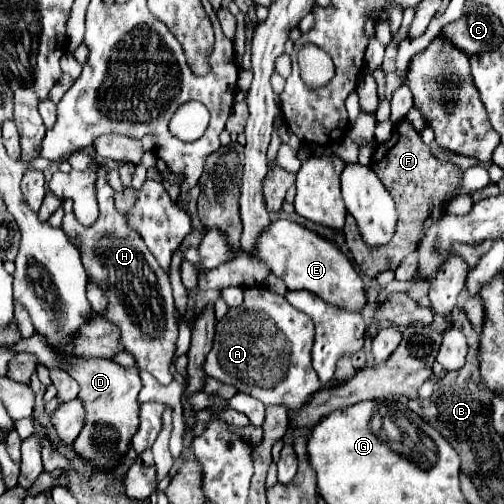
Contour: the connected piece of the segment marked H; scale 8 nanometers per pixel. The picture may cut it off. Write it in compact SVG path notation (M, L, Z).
M101 169L97 177L97 201L99 217L91 227L83 227L75 219L71 199L63 201L63 229L73 243L81 243L81 259L87 275L103 291L107 291L107 315L93 313L93 319L105 317L107 321L117 323L117 327L121 329L123 347L137 359L139 369L149 371L161 385L169 385L173 381L169 369L177 349L177 321L173 317L175 303L171 295L169 275L161 271L143 239L139 239L139 235L135 235L131 227L127 227L123 213L115 209L113 189L105 181L105 169Z

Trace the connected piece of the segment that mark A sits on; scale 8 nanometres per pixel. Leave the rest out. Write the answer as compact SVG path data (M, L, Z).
M263 285L251 287L245 291L245 301L239 307L229 309L225 319L217 323L215 343L207 355L207 375L221 383L233 385L239 393L257 397L265 405L283 405L287 409L301 411L301 407L309 403L311 395L323 387L311 367L313 331L311 319L307 319L307 315L301 311L295 311L295 307L291 307L285 297L271 293Z

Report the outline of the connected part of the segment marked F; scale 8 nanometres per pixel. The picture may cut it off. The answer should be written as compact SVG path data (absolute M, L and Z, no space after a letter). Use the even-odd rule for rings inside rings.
M401 119L395 125L395 133L399 135L397 143L385 153L385 163L377 163L373 161L373 165L379 165L379 177L383 179L383 185L387 187L387 191L391 193L397 211L399 211L399 225L395 231L395 239L381 249L373 249L367 247L361 239L359 239L359 231L355 227L355 219L351 219L351 215L347 215L347 223L345 223L345 241L351 249L351 255L355 259L355 263L359 265L359 269L367 275L367 277L375 277L381 271L387 269L397 269L399 263L417 249L419 241L425 235L425 221L429 219L431 211L437 209L445 209L449 203L447 193L455 191L461 183L461 171L453 165L453 163L441 163L431 155L429 145L425 145L421 141L421 135L405 121Z

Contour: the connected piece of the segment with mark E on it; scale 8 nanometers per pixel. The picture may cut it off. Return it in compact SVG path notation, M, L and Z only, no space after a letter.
M277 219L271 223L267 231L257 241L257 249L253 253L261 261L265 261L279 279L285 281L287 289L305 289L321 297L325 303L335 305L345 311L361 313L361 309L367 305L367 291L361 275L355 271L353 263L345 253L339 251L337 245L331 241L319 237L317 233L309 231L307 227L287 221L287 219Z

